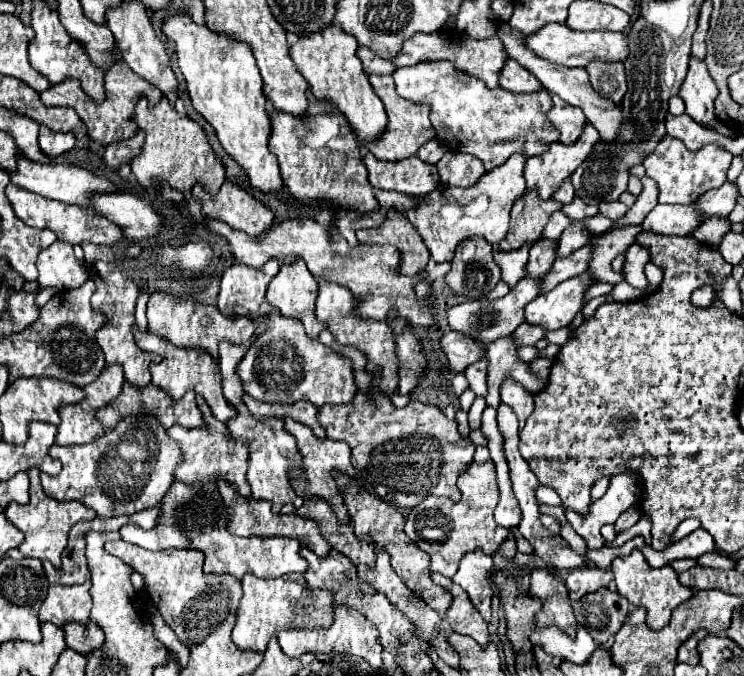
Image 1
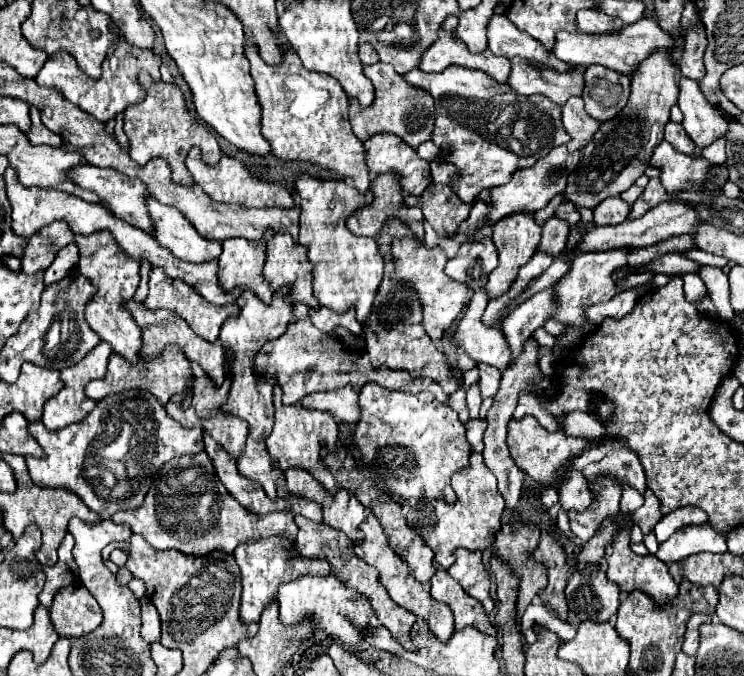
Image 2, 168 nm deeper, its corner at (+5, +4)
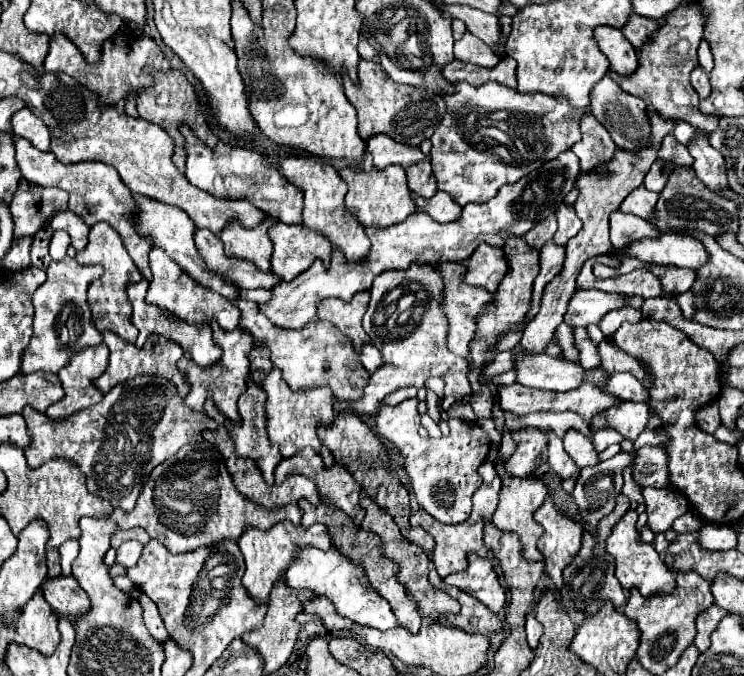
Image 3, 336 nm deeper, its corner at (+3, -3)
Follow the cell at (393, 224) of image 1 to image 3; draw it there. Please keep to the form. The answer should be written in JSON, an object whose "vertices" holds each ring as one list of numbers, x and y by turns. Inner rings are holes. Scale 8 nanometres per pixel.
{"vertices":[[391,165,385,169,373,167,369,171,365,171,363,167,343,167,343,169,339,169,339,175,349,185,349,191,345,195,347,211,355,213,357,219,365,227,373,227,373,225,389,227,391,223,399,223,417,211,417,207,411,199,411,191,409,191,407,181,405,181,405,171,399,165]]}

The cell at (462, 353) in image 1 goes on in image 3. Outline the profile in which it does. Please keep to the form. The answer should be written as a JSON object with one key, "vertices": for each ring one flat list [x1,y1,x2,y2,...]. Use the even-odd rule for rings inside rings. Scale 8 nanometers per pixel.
{"vertices":[[533,355,531,359,517,359,515,363,519,383,547,391,571,391,581,387,583,381,603,387,611,377,603,369,583,369,581,365,563,357]]}

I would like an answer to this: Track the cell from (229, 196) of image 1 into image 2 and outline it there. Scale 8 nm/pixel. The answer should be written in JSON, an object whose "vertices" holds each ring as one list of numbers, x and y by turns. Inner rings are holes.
{"vertices":[[193,148,187,156,187,170,191,172,195,184,201,186,201,190,211,196,211,200,219,200,219,202,225,202,225,204,231,204,231,202,237,202,241,206,247,206,247,208,265,208,265,206,279,206,279,208,289,208,293,206,293,198,291,194,287,192,287,188,283,186,277,186,277,184,269,184,265,180,257,180,255,176,249,174,249,170,237,162,235,158,227,158,223,156,221,162,211,168,207,164,201,162,201,152,199,148]]}

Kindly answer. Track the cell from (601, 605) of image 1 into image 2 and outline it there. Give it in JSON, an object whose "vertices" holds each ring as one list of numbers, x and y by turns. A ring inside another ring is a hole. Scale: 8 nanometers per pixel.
{"vertices":[[587,566,583,572,573,572,565,596,569,610,581,622,607,622,619,608,619,588,607,580,601,566]]}

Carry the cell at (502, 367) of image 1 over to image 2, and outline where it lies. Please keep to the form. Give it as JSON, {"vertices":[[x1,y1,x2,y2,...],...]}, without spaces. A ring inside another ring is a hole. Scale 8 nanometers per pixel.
{"vertices":[[547,288,545,292,539,292,537,296,531,296,517,312,509,314,501,322,501,332,507,338,507,344,511,348,511,362,509,368,515,364,515,360,521,356,525,342,531,338,531,334,543,326,543,322,551,316,555,308,553,300,553,288]]}

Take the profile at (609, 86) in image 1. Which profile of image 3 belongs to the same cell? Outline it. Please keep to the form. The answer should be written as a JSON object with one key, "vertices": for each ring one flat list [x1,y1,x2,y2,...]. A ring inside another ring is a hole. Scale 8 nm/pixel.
{"vertices":[[605,75,593,89,591,89,591,113,607,127,611,139,619,149,625,151,639,151,641,147,649,145,651,137,651,123,649,123,649,113,647,105,643,99,633,97,625,93,609,75]]}

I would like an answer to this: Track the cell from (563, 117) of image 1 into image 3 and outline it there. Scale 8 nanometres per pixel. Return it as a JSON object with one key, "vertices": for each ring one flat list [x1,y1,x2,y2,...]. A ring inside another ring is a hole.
{"vertices":[[593,115,583,117,581,133,583,133,583,139,579,143,575,143,575,147,571,147,571,151,579,157,581,171,591,173,601,163,611,161,617,147,613,143,613,139,609,137,607,129]]}

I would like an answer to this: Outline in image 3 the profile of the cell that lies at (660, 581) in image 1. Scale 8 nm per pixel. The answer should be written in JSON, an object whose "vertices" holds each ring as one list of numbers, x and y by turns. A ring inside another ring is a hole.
{"vertices":[[629,509,615,523,611,535,607,537,607,551,615,557,615,563,617,563,615,577,619,579,619,583,625,591,629,591,631,587,637,587,641,591,641,595,647,597,647,595,655,595,655,593,671,593,677,587,673,573,663,563,663,559,659,557,655,547,641,541,641,535,637,531,637,511,635,509]]}

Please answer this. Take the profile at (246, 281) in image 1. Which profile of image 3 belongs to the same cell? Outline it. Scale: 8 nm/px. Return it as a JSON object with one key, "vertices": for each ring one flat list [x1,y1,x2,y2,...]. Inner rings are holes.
{"vertices":[[273,217,263,219,257,227,245,227,239,221,227,223,227,227,219,233,225,251,229,255,237,255,253,261,259,269,269,271,269,259,273,255,273,243,267,235,267,229,276,223]]}

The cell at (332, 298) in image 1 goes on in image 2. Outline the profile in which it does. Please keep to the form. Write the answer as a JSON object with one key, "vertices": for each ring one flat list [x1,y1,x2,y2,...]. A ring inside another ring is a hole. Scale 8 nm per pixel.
{"vertices":[[311,176,297,180,301,198,301,232,299,240,307,246,309,262,313,264,313,296,319,306,327,306,337,314,347,310,357,312,357,320,365,326,373,312,373,300,383,280,385,258,381,256,374,238,355,236,345,225,345,220,371,202,371,194,361,196,347,182,321,182]]}

